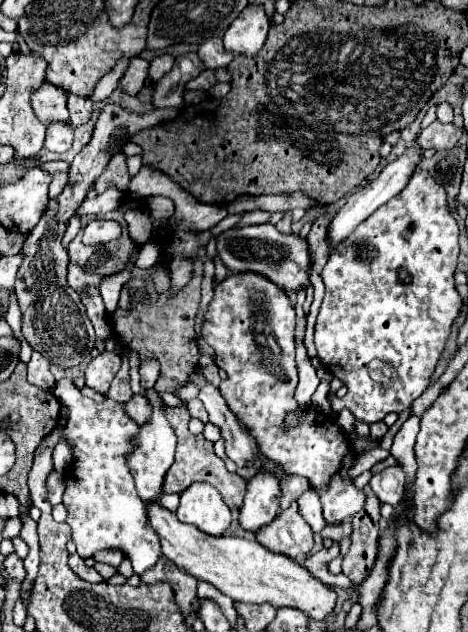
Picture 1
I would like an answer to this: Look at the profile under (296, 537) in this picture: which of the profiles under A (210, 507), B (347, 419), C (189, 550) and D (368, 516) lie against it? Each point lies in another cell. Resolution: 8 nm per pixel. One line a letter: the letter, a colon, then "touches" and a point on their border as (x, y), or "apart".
A: apart
B: apart
C: touches (270, 549)
D: apart

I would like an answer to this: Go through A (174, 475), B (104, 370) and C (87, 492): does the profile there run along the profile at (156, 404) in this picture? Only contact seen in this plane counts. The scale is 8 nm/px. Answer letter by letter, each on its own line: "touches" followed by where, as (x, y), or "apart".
A: touches (175, 448)
B: apart
C: touches (129, 468)

